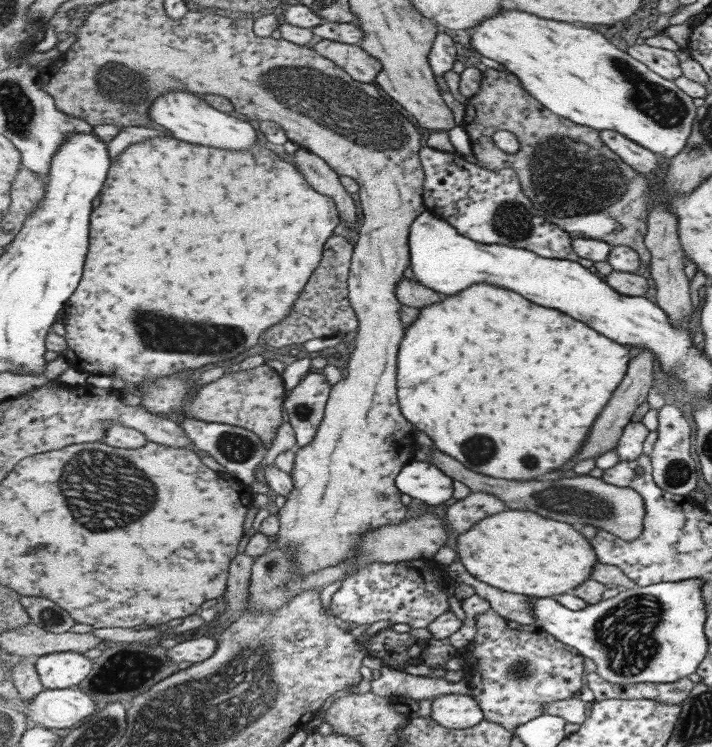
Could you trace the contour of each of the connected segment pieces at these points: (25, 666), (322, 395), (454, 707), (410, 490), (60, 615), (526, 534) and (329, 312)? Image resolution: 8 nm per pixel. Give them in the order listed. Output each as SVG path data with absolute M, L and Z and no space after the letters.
M16 658L16 664L11 672L11 681L19 691L18 699L22 701L33 700L46 689L38 673L36 659Z
M312 370L285 399L288 421L295 429L298 448L310 445L326 416L333 387L325 375Z
M448 694L432 700L433 719L445 728L469 729L486 720L477 699L468 694Z
M412 459L397 475L396 485L402 493L429 505L437 505L454 497L454 481L454 478L432 462Z
M25 596L22 597L20 603L32 619L32 623L49 632L55 634L69 632L75 624L78 624L67 610L61 608L59 604L55 604L53 600Z
M507 510L481 520L469 534L458 535L456 548L475 578L507 592L539 599L579 589L592 578L599 563L591 541L571 524L525 510Z
M340 234L331 236L327 242L326 252L323 256L319 272L310 278L311 284L307 285L307 294L299 297L299 306L295 306L295 314L287 318L287 322L281 322L275 326L275 330L265 332L265 342L275 348L285 346L303 346L314 338L329 338L342 332L355 332L360 322L358 314L350 301L349 280L353 261L353 244Z

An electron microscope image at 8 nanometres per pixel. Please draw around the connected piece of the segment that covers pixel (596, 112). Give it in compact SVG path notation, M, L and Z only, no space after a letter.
M505 10L505 12L499 12L497 16L480 22L478 27L469 30L464 35L465 38L471 38L471 46L478 50L482 56L491 58L502 64L506 70L516 74L523 85L523 88L534 96L541 104L547 109L555 112L559 117L575 122L582 126L589 126L589 128L602 130L615 130L623 136L627 136L631 142L635 142L641 148L649 150L651 153L655 153L660 158L667 158L667 156L674 156L686 148L687 140L691 134L691 124L696 114L696 107L693 105L693 100L690 96L687 96L682 90L679 90L675 83L671 79L661 78L658 74L655 74L649 67L643 64L638 59L633 58L627 51L619 50L615 44L611 44L601 32L595 32L595 30L589 30L589 28L577 28L575 24L567 24L567 22L555 22L555 20L545 20L545 18L539 18L535 14L527 14L527 12L519 12L519 10Z

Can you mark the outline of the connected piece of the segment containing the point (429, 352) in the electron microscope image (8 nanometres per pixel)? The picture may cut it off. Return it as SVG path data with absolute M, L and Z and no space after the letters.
M480 282L477 286L471 286L471 290L463 290L463 294L459 294L455 298L446 296L445 300L437 304L421 308L417 319L407 327L406 338L400 346L398 399L403 416L409 422L413 422L421 432L427 432L439 450L457 458L467 468L493 478L541 480L553 475L564 464L574 460L580 453L579 450L583 448L595 420L605 410L605 406L609 404L609 400L613 398L616 390L627 376L627 362L629 362L627 346L607 338L607 335L599 334L597 330L589 328L581 320L573 318L569 314L563 314L561 310L541 306L536 302L529 302L529 300L514 290L503 290L497 286L489 286L486 282Z

